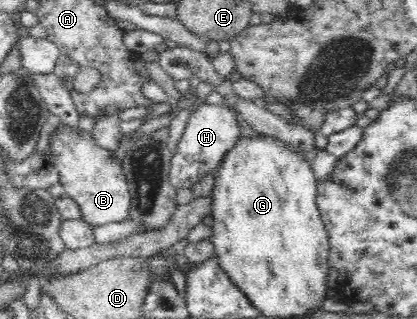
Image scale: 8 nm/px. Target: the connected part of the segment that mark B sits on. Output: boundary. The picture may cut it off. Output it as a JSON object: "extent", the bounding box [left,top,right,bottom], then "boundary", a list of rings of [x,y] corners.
{"extent":[50,124,131,225],"boundary":[[[61,124],[51,133],[50,150],[51,162],[57,168],[60,183],[65,188],[64,196],[73,199],[79,210],[81,210],[82,220],[89,225],[107,225],[125,221],[129,218],[131,211],[131,194],[129,194],[129,184],[123,173],[122,162],[113,160],[113,151],[99,147],[93,140],[93,134],[81,131],[79,127],[71,128]]]}

